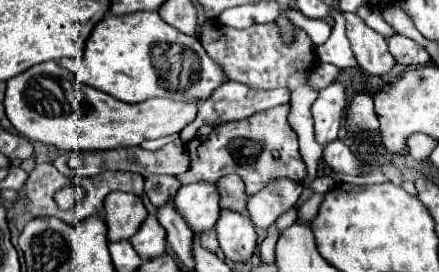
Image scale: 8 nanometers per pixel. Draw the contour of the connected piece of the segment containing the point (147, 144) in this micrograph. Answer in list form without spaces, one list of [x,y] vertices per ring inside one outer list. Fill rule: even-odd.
[[[179,133],[173,134],[172,136],[166,136],[164,138],[160,138],[157,140],[146,140],[141,144],[141,147],[146,150],[158,150],[162,148],[162,146],[165,146],[169,142],[173,142],[173,140],[179,139]]]

